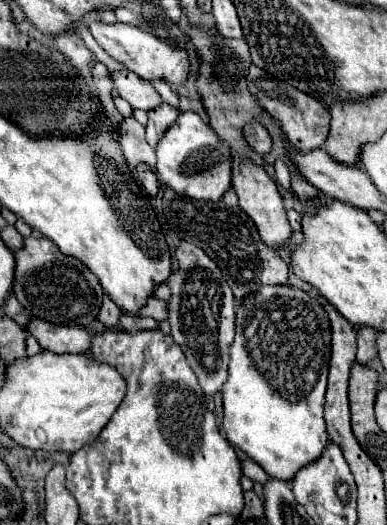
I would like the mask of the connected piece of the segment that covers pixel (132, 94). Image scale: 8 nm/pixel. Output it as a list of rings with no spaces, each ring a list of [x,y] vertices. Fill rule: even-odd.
[[[117,70],[117,72],[109,72],[109,78],[111,78],[117,94],[125,102],[129,102],[131,108],[151,110],[161,104],[161,96],[157,94],[157,90],[147,80],[135,76],[133,72]]]

